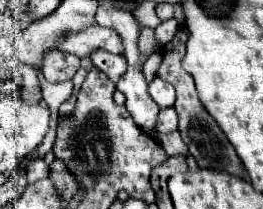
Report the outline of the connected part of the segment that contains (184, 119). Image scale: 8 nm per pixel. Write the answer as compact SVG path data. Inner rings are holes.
M181 25L179 31L177 31L177 35L163 47L163 51L161 51L163 63L157 69L157 73L155 73L163 81L169 81L175 87L175 91L177 91L175 111L179 115L179 133L181 133L181 139L189 147L189 153L195 157L195 161L197 161L199 167L203 167L203 169L217 169L217 171L233 173L237 177L245 177L245 167L243 167L237 151L233 149L233 145L229 143L229 139L225 137L225 133L219 129L219 125L213 121L213 117L207 113L207 109L199 101L193 77L181 67L181 59L185 55L185 41L187 41L187 29Z

